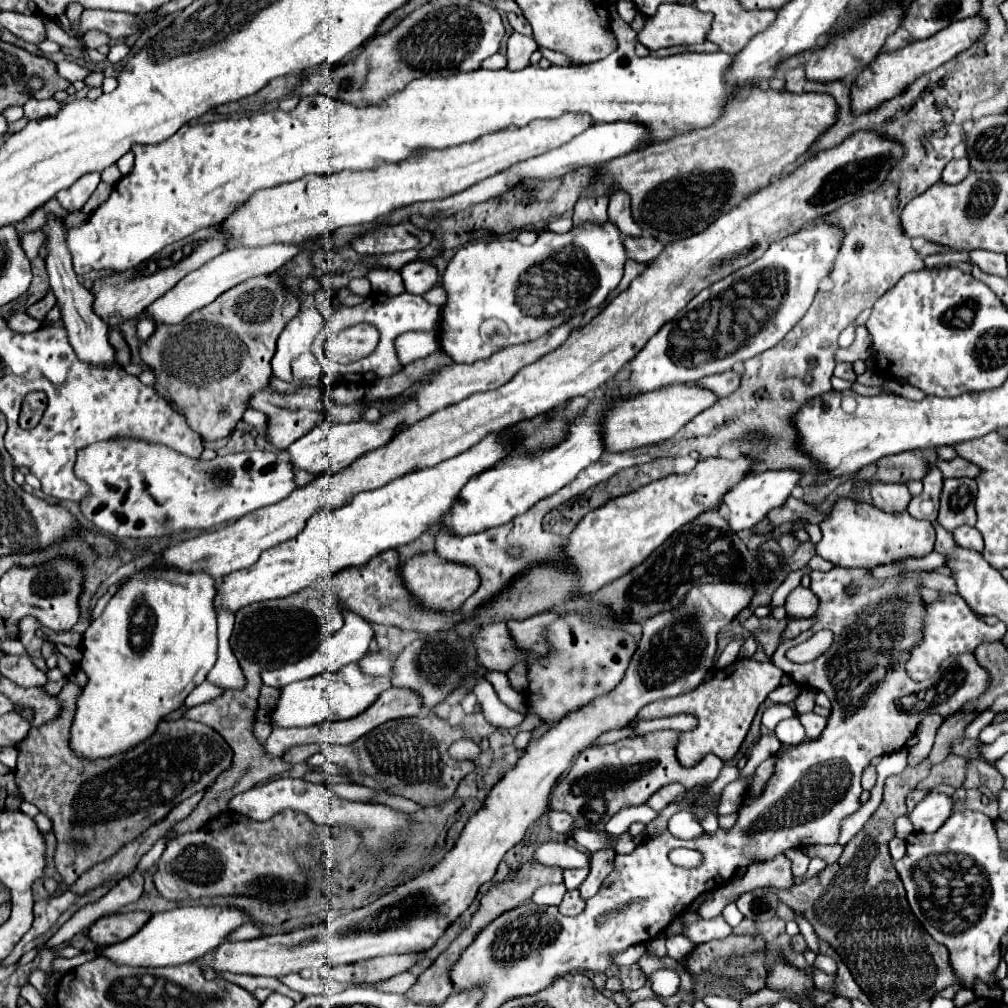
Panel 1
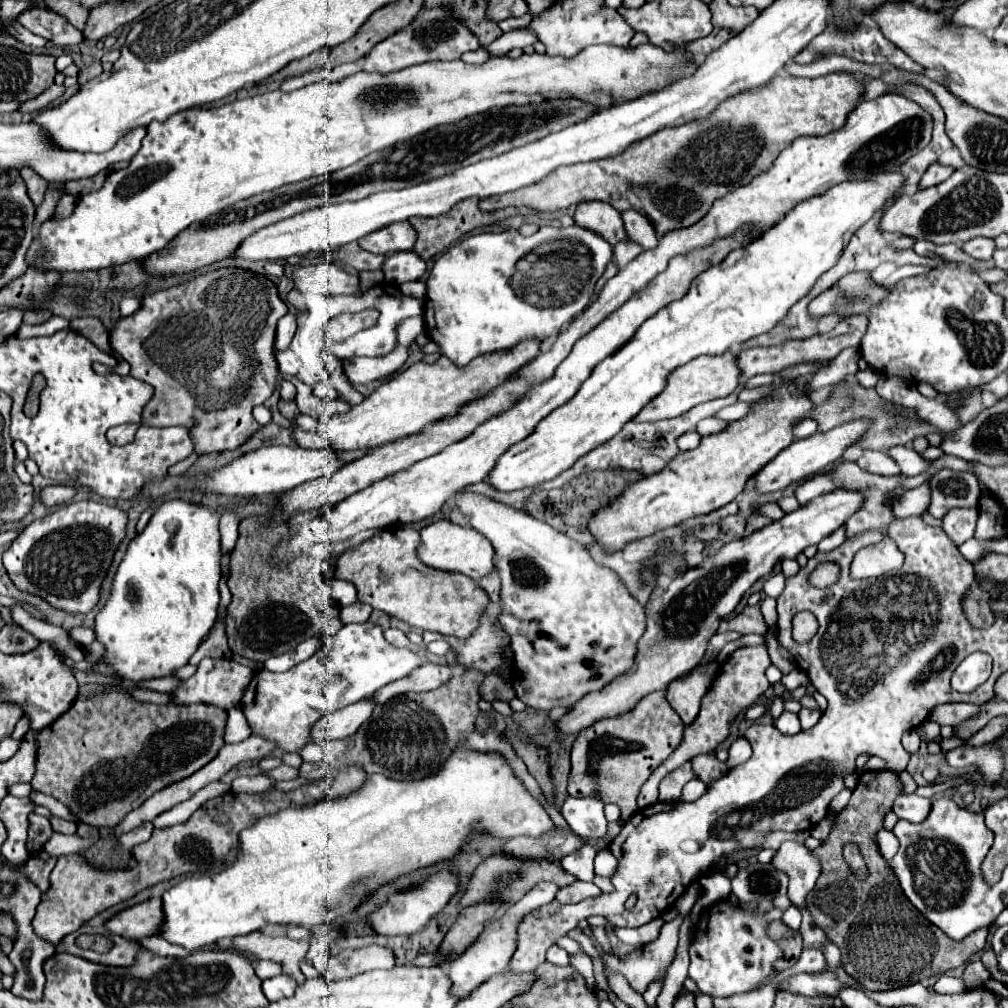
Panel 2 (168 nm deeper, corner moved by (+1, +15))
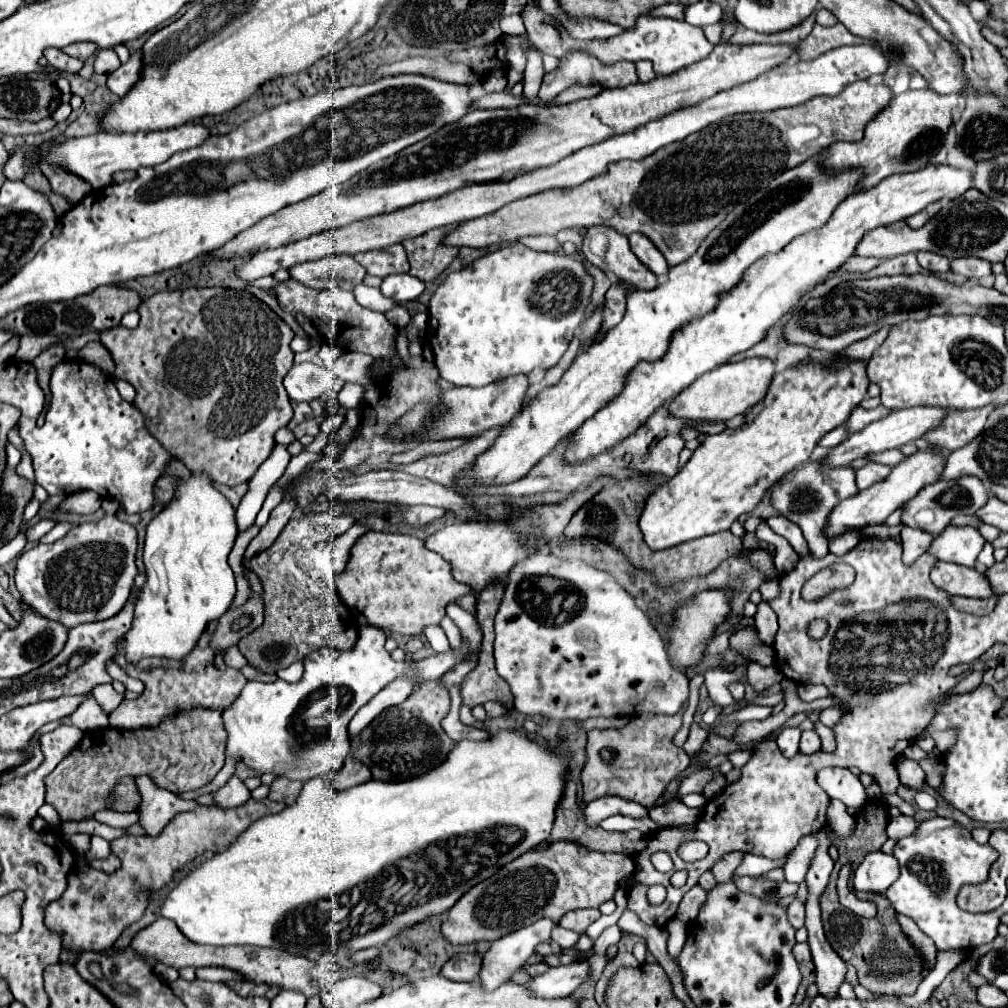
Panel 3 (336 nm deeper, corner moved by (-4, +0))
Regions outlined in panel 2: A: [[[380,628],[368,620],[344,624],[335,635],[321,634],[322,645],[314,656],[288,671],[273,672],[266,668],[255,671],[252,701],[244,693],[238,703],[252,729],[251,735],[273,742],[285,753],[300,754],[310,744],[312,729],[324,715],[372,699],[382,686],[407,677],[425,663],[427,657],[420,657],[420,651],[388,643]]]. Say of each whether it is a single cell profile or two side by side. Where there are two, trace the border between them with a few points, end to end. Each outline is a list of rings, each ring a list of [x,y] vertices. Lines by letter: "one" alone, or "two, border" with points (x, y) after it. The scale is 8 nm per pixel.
A: one

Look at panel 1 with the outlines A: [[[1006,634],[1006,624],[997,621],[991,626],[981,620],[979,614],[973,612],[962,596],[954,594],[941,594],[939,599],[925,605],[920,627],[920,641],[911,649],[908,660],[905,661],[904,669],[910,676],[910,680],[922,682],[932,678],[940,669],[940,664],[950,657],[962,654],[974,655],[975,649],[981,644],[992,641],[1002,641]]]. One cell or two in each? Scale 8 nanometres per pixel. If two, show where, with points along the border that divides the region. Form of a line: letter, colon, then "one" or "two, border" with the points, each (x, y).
A: one

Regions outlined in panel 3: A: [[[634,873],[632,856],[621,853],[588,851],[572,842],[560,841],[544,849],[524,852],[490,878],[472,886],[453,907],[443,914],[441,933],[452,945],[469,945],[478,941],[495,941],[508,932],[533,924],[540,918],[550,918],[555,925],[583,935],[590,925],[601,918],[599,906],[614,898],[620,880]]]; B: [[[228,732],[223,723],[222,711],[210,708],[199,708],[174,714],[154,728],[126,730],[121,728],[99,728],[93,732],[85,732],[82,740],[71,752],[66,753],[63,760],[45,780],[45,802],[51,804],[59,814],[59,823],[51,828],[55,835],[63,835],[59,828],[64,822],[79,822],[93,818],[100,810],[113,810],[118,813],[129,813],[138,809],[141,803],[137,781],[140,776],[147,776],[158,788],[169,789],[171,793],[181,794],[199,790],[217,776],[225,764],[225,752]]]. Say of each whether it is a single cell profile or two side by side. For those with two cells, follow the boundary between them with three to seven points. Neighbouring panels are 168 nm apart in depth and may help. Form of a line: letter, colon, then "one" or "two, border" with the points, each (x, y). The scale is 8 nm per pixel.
A: two, border (598, 909), (596, 907), (570, 909), (558, 920), (558, 924)
B: two, border (136, 782), (131, 777), (125, 778), (111, 792), (112, 805), (110, 808)

